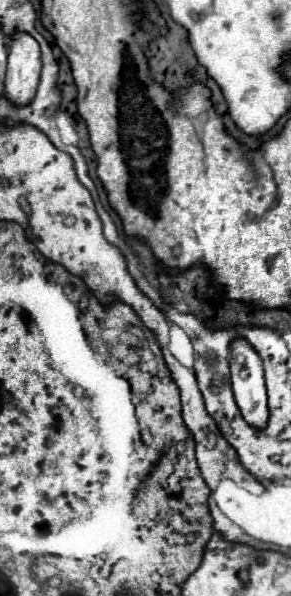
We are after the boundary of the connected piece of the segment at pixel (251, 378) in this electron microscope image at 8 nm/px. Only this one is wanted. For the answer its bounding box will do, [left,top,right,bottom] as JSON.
[231,338,269,428]

